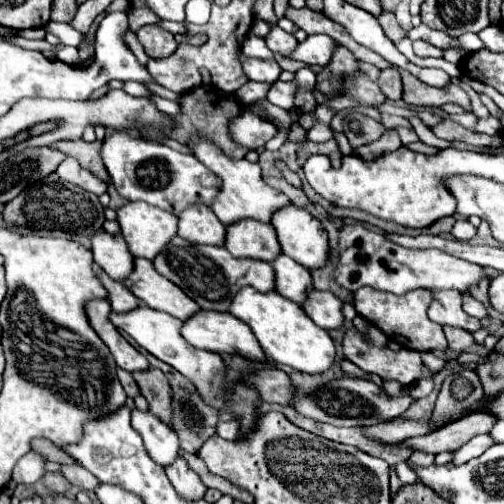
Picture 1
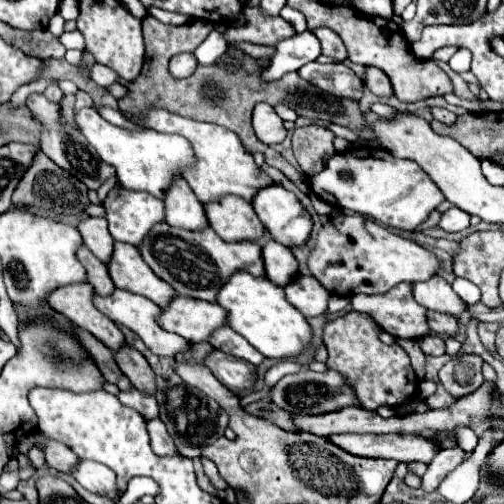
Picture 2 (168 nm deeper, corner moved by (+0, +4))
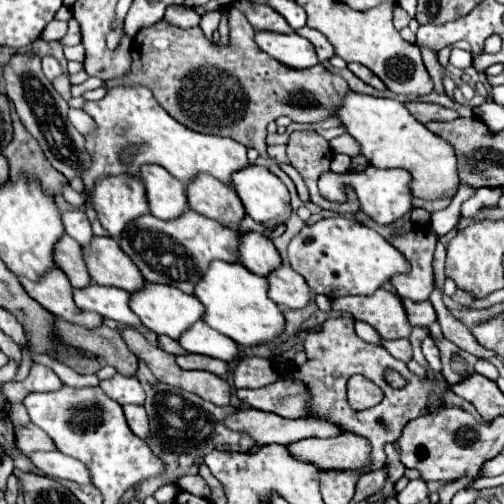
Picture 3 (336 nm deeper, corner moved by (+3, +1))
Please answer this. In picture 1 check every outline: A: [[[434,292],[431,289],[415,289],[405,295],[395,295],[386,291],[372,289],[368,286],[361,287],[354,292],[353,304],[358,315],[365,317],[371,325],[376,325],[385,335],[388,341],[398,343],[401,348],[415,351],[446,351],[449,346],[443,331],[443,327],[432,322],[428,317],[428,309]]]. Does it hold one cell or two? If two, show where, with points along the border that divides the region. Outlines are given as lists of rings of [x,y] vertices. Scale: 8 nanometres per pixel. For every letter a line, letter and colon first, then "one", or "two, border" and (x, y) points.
A: one

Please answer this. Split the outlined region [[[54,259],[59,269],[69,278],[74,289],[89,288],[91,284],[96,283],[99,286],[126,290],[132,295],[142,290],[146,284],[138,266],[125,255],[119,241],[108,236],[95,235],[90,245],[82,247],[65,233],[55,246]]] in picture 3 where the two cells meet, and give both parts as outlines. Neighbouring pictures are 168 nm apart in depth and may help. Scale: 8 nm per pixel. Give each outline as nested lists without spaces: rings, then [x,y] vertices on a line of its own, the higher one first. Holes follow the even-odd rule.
[[[66,233],[55,246],[54,259],[74,289],[89,288],[93,284],[84,260],[83,247]]]
[[[95,235],[90,245],[83,247],[83,253],[93,283],[126,290],[131,295],[144,288],[146,280],[117,239]]]

